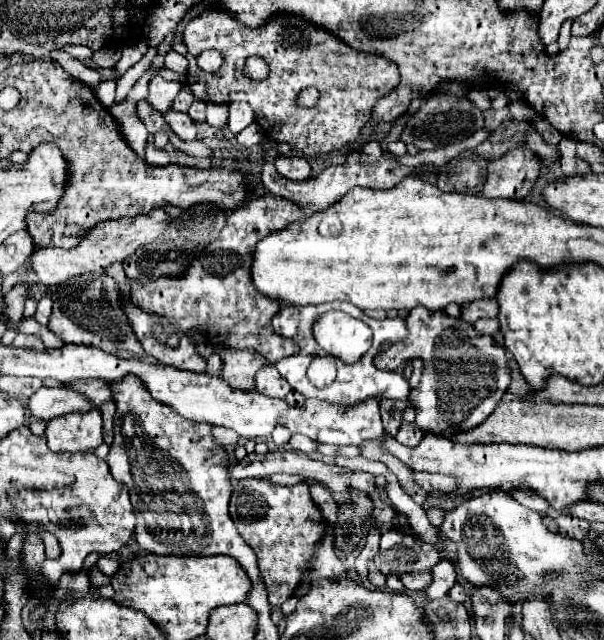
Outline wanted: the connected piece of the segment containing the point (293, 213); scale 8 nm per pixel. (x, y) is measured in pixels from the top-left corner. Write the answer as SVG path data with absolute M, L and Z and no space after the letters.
M266 194L262 198L250 198L242 206L228 210L228 220L218 240L208 244L180 276L160 276L154 282L128 282L130 302L148 312L166 318L174 318L182 330L202 328L212 346L226 348L252 348L264 354L270 364L298 354L300 348L294 340L282 338L272 330L272 318L280 310L280 302L264 298L252 284L252 256L258 240L274 230L306 218L302 210L296 210L292 202Z

